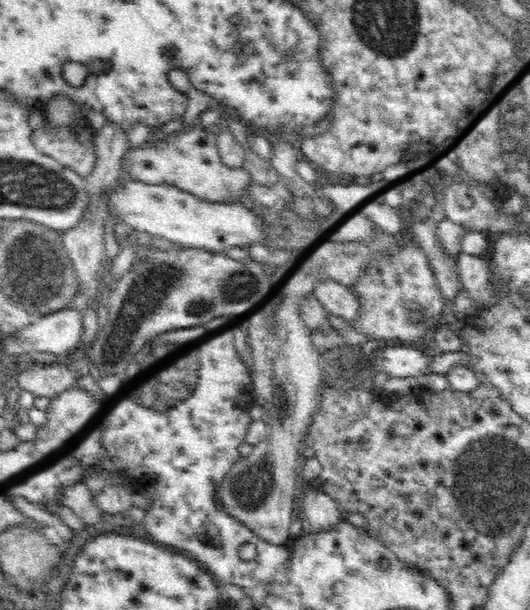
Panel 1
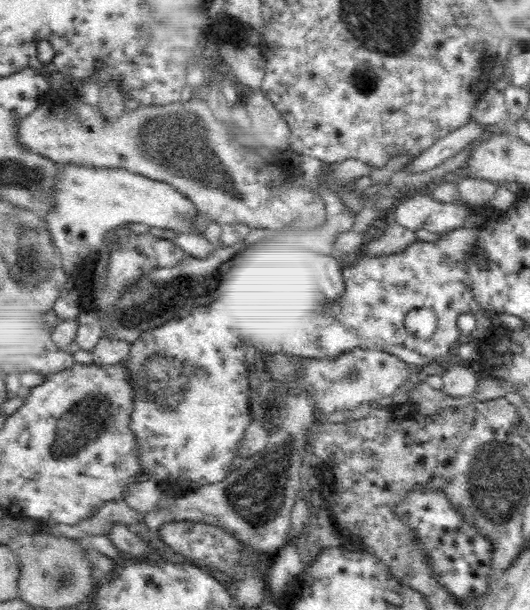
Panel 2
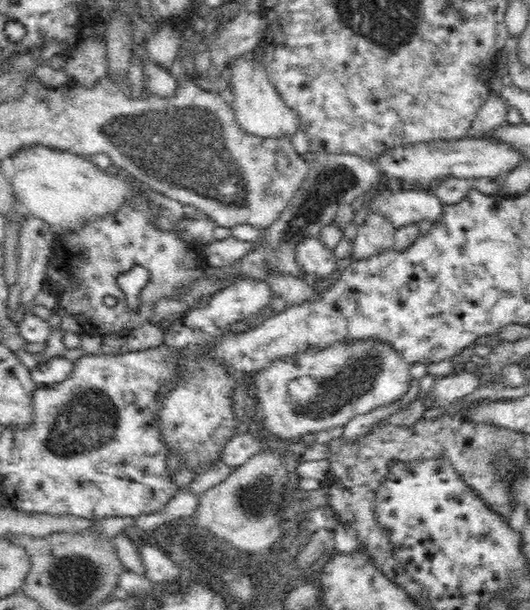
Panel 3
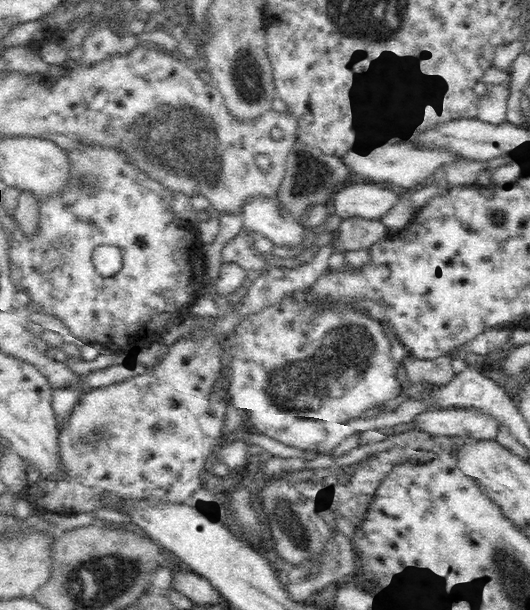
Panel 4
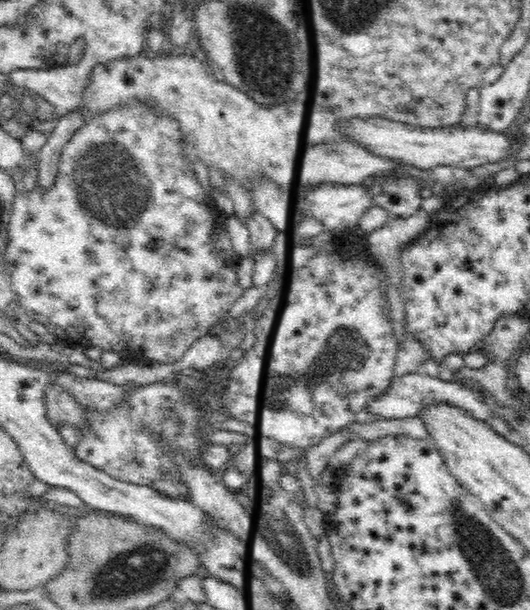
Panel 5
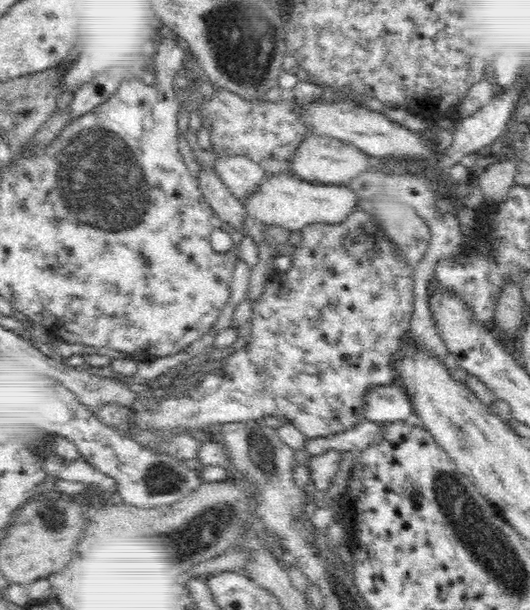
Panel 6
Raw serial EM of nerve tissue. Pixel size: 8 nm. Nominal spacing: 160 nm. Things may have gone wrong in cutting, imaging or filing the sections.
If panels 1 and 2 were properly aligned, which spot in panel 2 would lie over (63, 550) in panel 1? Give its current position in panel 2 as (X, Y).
(72, 561)

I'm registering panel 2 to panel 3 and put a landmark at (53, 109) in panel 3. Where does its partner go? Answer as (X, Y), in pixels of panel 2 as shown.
(59, 114)

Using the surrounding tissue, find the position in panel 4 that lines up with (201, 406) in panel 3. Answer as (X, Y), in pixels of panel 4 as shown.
(212, 410)

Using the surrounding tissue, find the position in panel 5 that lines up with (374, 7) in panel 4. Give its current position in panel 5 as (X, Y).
(369, 10)

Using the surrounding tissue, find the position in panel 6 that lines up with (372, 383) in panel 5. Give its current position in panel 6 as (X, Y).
(387, 386)

